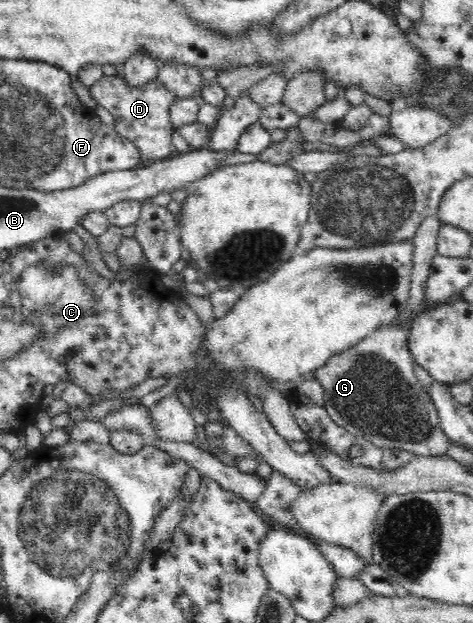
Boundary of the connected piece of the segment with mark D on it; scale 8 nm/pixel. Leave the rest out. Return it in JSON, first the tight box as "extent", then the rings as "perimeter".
{"extent":[90,67,176,164],"perimeter":[[[118,67],[116,75],[111,78],[104,77],[95,83],[90,88],[90,94],[97,105],[111,112],[117,133],[130,139],[141,150],[143,164],[165,160],[176,154],[172,142],[175,127],[170,120],[170,107],[176,97],[165,90],[159,80],[155,79],[146,87],[133,89],[123,80],[123,71]]]}

